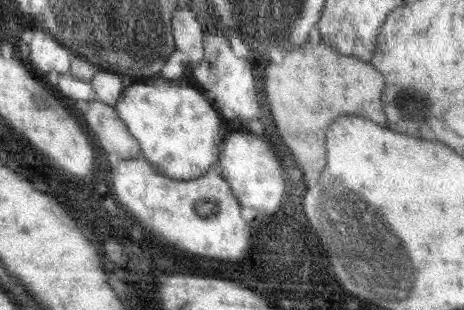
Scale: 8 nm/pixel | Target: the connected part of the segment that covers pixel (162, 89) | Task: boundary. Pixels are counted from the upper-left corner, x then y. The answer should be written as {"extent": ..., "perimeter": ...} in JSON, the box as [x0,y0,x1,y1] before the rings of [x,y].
{"extent":[91,70,222,180],"perimeter":[[[100,70],[91,78],[91,85],[99,101],[116,106],[127,129],[137,138],[143,155],[160,171],[176,180],[203,177],[212,164],[219,160],[222,144],[222,118],[202,92],[186,82],[164,78],[140,80],[122,93],[118,74]]]}

